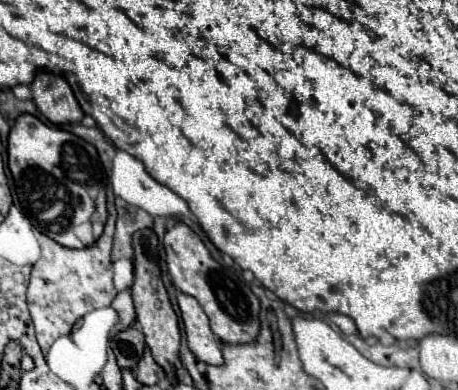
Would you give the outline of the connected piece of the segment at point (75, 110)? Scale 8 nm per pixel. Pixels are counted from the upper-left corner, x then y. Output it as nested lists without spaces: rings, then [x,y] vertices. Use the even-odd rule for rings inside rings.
[[[38,72],[30,84],[36,108],[52,124],[78,124],[84,118],[80,104],[74,98],[68,82],[52,72]]]

